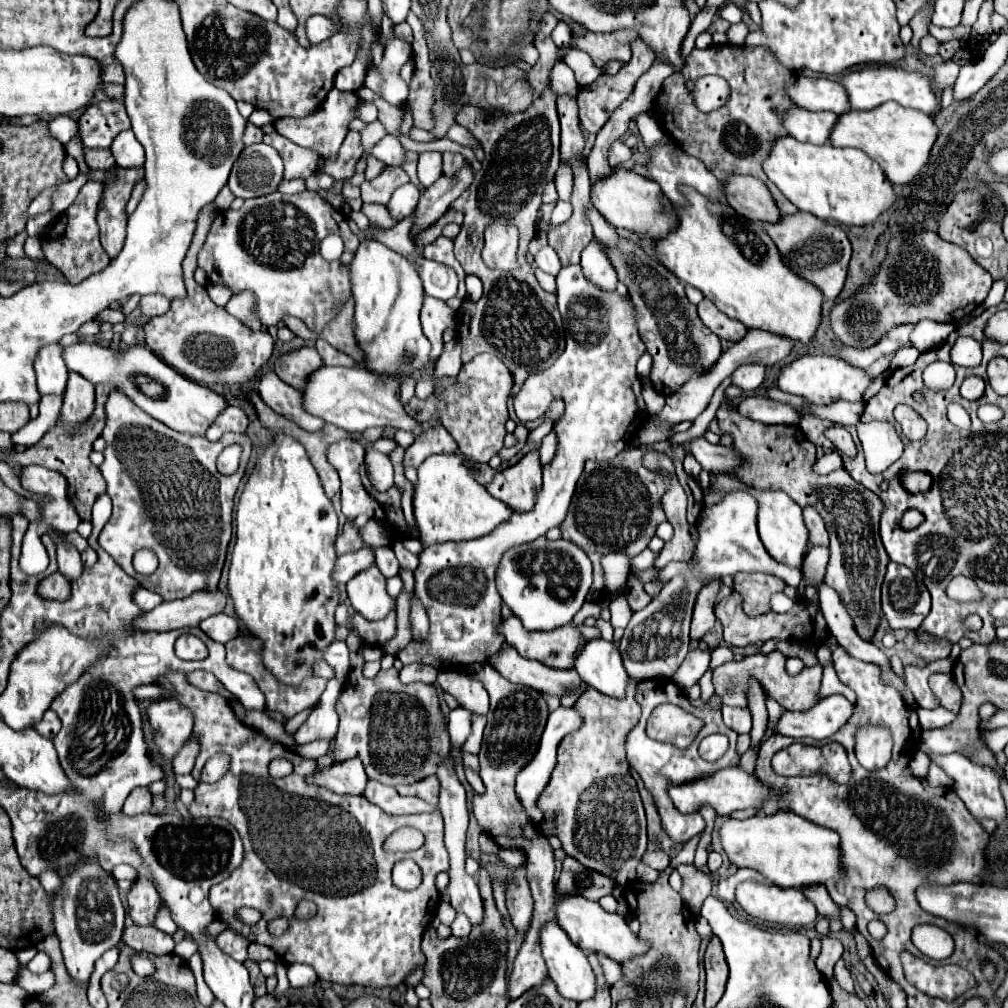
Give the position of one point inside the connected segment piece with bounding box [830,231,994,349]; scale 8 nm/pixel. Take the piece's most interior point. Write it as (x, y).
(929, 278)

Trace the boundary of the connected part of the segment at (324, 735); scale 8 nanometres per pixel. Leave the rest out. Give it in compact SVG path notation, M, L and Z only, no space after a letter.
M330 679L326 691L322 693L320 703L312 709L310 717L304 721L304 725L294 733L298 743L310 743L314 739L334 739L338 729L338 713L336 713L336 701L342 693L342 681Z

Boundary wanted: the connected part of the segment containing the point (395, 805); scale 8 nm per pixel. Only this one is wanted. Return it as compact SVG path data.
M368 781L364 793L362 793L370 803L378 805L386 813L428 813L428 811L438 811L438 805L430 805L418 797L402 797L396 793L394 787Z

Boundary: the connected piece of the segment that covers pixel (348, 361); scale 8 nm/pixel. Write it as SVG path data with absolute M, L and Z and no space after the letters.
M322 339L316 341L316 349L318 349L320 357L324 359L324 365L344 365L344 367L356 365L356 361L354 361L352 357L344 355L342 351L336 351L330 343L326 343L326 341L322 341Z

